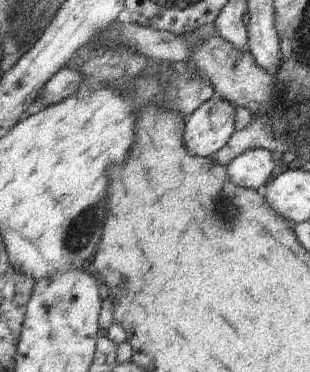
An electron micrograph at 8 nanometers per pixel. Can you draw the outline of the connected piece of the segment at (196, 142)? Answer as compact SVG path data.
M215 96L202 103L185 120L184 146L186 152L200 158L211 158L234 134L235 106Z

